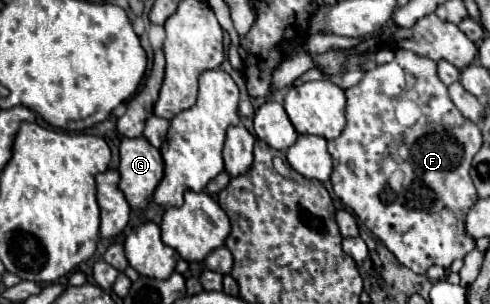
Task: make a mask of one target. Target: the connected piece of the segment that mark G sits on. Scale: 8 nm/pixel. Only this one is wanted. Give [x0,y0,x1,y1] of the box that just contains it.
[120,137,164,209]

